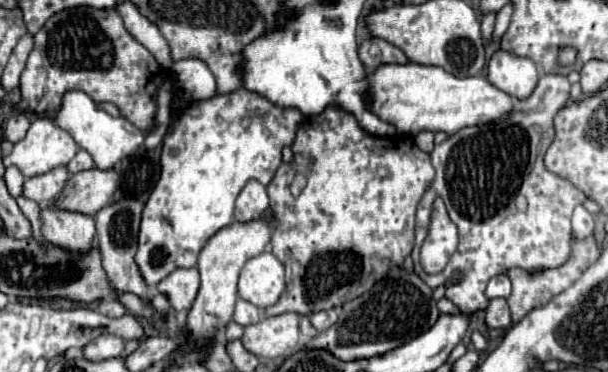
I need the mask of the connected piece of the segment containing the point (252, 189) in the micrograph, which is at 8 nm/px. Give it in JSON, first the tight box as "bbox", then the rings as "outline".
{"bbox":[235,180,269,222],"outline":[[[249,180],[237,198],[235,220],[251,222],[255,218],[265,218],[267,210],[269,210],[269,196],[265,192],[265,186],[259,184],[257,180]]]}

